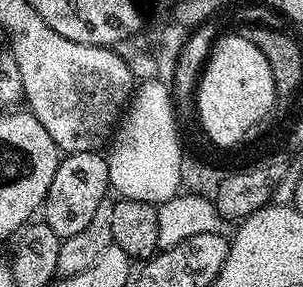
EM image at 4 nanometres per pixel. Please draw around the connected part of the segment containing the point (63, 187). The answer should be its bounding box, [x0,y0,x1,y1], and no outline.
[43,150,110,240]

